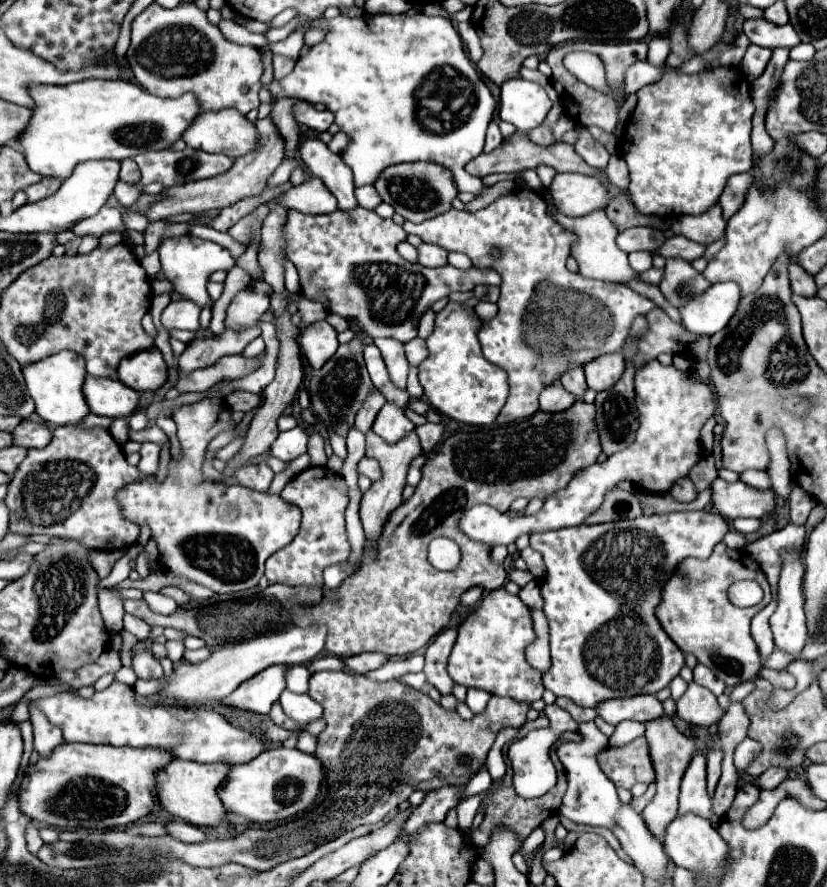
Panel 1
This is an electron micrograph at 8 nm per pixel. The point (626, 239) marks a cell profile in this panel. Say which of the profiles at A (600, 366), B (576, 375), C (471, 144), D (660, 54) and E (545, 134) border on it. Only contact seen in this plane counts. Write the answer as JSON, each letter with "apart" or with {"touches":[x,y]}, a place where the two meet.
{"A":"apart","B":"apart","C":"apart","D":"apart","E":"apart"}

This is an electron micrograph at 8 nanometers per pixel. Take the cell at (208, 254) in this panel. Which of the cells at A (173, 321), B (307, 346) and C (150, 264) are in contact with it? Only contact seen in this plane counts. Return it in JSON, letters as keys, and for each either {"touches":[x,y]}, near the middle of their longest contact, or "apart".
{"A":{"touches":[193,301]},"B":"apart","C":{"touches":[159,259]}}

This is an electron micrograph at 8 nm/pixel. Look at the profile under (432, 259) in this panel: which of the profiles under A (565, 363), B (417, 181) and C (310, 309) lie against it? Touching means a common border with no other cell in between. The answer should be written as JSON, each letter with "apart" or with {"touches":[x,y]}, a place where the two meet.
{"A":{"touches":[436,244]},"B":"apart","C":"apart"}

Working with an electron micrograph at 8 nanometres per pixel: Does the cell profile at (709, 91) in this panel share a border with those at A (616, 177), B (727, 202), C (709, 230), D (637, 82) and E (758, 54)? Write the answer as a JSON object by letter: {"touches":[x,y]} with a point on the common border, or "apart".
{"A":{"touches":[627,168]},"B":{"touches":[729,178]},"C":{"touches":[695,214]},"D":{"touches":[652,82]},"E":{"touches":[742,70]}}

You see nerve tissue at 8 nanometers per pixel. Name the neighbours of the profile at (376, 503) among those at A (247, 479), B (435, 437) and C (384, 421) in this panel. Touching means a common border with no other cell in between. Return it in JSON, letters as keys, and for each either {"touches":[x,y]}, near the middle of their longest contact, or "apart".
{"A":"apart","B":{"touches":[419,441]},"C":{"touches":[386,440]}}

